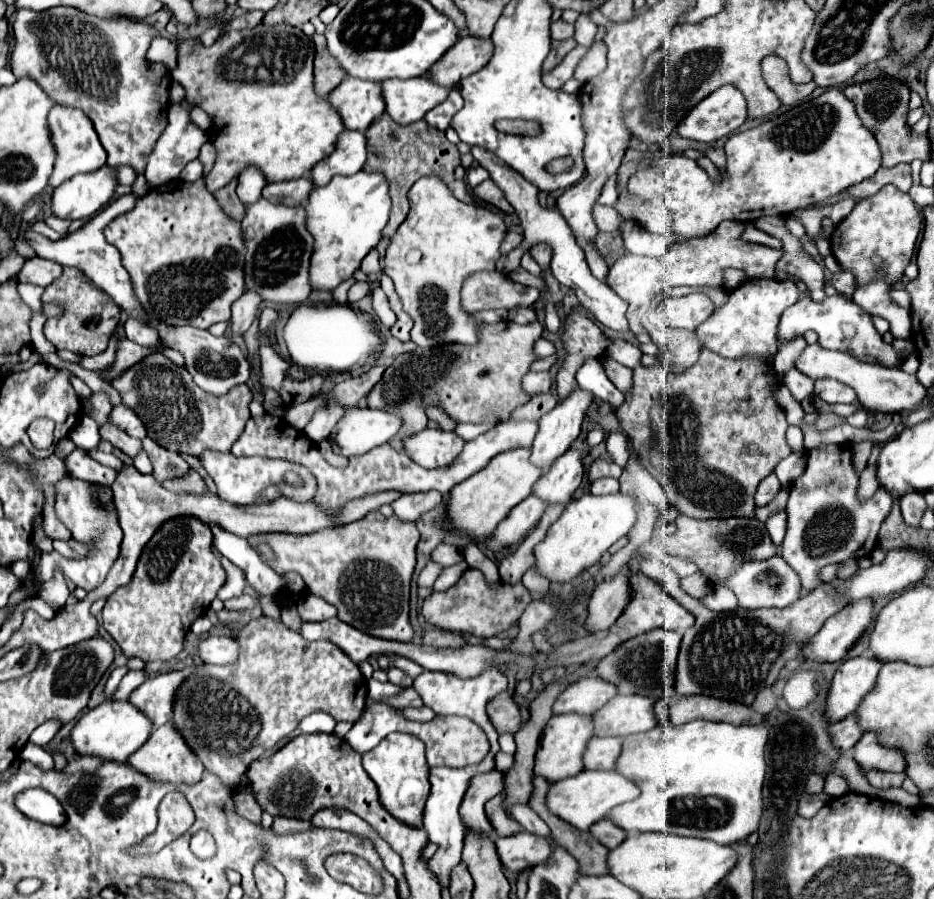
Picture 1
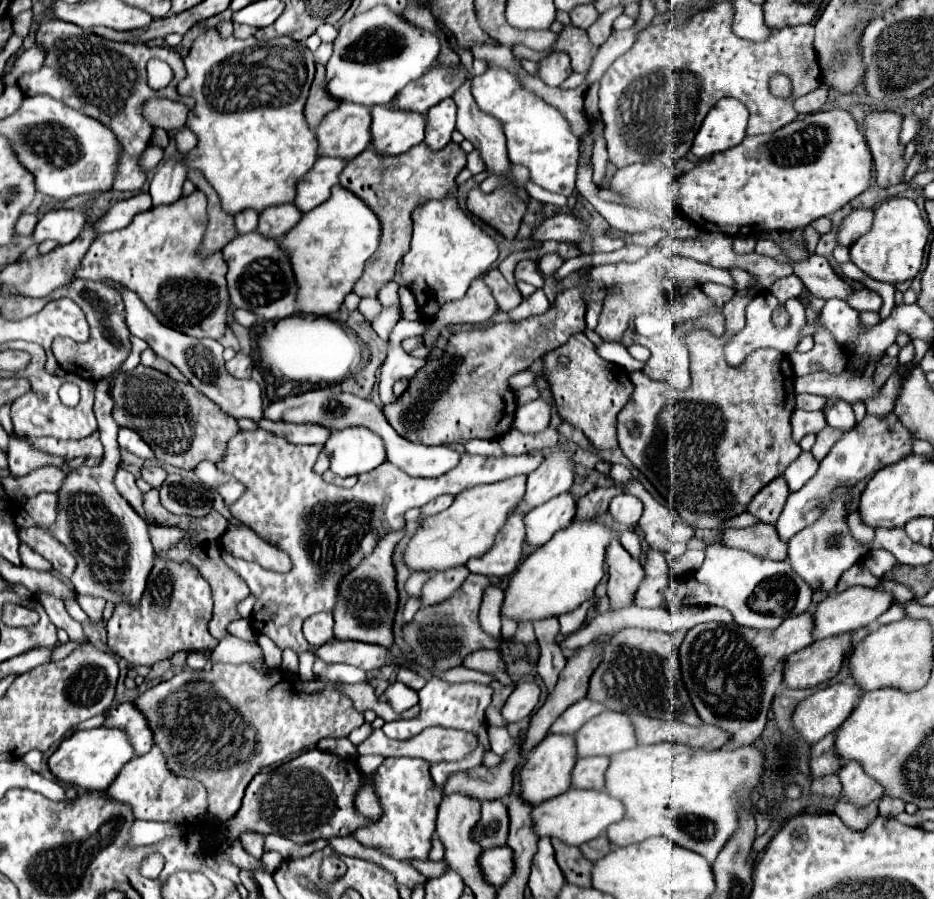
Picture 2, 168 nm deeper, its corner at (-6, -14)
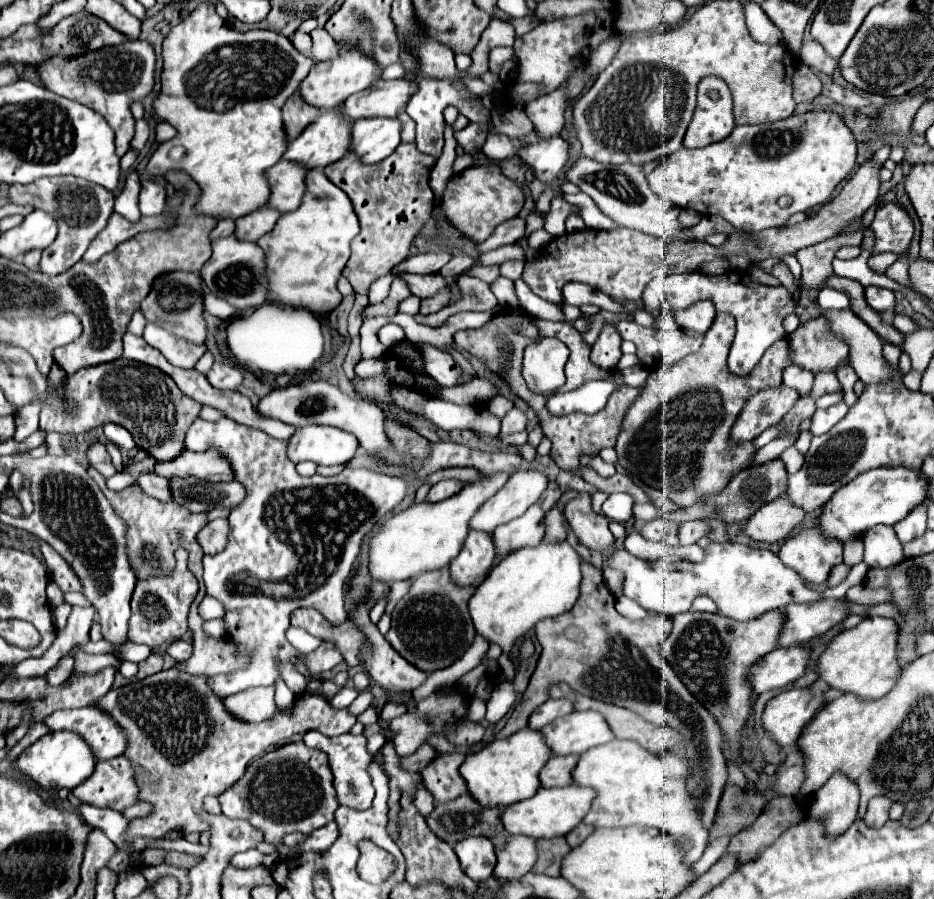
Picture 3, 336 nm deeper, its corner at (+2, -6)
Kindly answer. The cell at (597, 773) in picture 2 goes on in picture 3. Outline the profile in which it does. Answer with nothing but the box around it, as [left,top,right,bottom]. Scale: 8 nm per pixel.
[541,756,579,786]

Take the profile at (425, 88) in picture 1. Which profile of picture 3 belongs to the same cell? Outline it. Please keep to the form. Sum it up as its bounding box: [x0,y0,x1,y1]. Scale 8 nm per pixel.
[351,118,403,164]

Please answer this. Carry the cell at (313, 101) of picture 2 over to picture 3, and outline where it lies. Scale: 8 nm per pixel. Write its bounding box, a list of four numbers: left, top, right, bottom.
[283,92,319,140]

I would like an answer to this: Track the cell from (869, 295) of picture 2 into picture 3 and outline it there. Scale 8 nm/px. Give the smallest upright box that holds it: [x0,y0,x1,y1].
[865,286,895,312]

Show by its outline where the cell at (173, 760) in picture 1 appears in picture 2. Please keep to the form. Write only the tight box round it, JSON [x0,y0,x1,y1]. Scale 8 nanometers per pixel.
[101,746,207,822]

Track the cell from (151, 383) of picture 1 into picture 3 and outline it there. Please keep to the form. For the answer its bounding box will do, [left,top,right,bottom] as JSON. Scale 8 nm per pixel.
[41,358,201,462]

